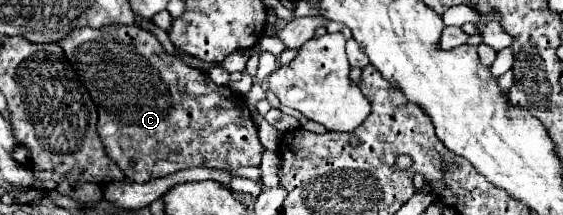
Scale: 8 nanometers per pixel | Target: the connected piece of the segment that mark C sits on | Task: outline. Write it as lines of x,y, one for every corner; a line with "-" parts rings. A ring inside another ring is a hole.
107,25
103,29
81,27
59,43
85,83
97,113
97,133
107,155
121,167
127,179
145,183
147,179
165,177
191,167
211,167
233,171
247,165
259,165
263,145
257,137
257,127
247,107
231,87
215,85
207,73
197,71
175,55
169,55
151,31
137,25

